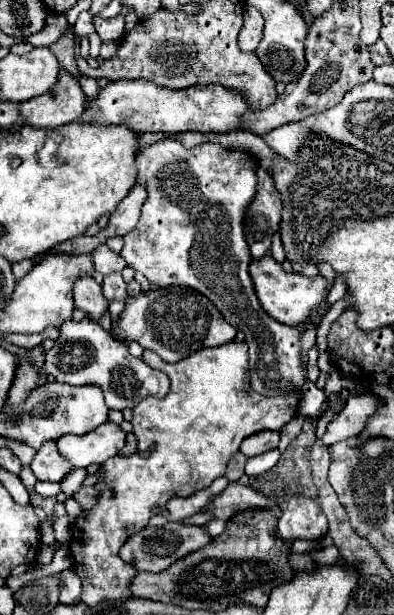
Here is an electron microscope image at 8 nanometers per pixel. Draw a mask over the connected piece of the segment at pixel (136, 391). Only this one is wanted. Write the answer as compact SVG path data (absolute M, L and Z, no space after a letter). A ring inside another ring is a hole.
M81 320L81 322L63 322L61 336L55 340L55 346L47 352L45 372L53 374L57 382L67 382L73 386L95 384L105 394L105 404L111 410L133 408L145 396L163 398L169 390L169 378L153 368L149 368L143 360L137 360L129 354L123 342L111 338L97 322Z

